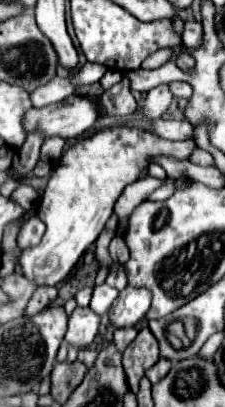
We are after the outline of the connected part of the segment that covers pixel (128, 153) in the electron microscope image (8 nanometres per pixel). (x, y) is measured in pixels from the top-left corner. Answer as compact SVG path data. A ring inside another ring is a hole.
M119 126L101 130L63 152L37 204L37 216L45 222L47 232L35 248L29 248L19 256L25 278L35 280L37 284L59 284L103 232L123 188L141 176L151 164L151 158L173 156L177 160L187 160L195 148L195 140L171 142L149 130Z

